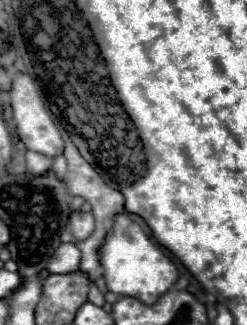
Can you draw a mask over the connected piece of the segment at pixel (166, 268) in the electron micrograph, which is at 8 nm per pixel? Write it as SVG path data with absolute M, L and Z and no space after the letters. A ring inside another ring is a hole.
M128 214L116 216L114 232L106 236L104 246L100 248L100 262L104 266L104 278L110 292L138 298L144 304L154 304L158 296L168 292L178 280L176 264L170 260L164 248L148 238L142 226L130 220Z

